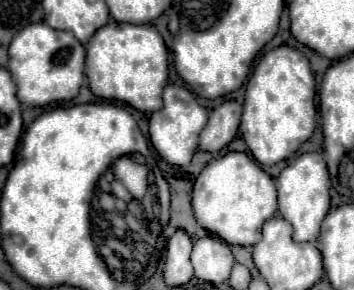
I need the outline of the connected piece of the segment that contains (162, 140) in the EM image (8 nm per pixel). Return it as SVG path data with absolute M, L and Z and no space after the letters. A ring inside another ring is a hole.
M168 83L164 89L164 107L150 115L150 143L160 153L160 157L176 167L190 163L192 155L198 149L198 135L208 121L208 113L198 105L196 97L182 85Z

